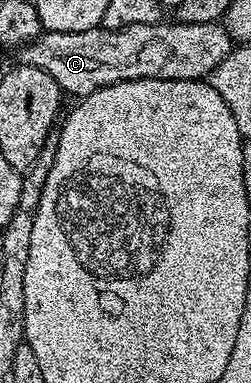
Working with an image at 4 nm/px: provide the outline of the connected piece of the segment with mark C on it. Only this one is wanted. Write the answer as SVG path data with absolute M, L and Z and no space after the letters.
M162 20L155 24L131 24L131 28L119 28L106 32L98 28L92 32L55 32L45 30L40 36L33 39L26 46L16 51L16 61L22 66L43 68L55 84L66 95L77 94L83 99L91 92L104 86L119 84L127 80L198 80L208 79L211 71L233 52L234 41L229 37L221 22L208 22L207 24L187 24L176 20Z

